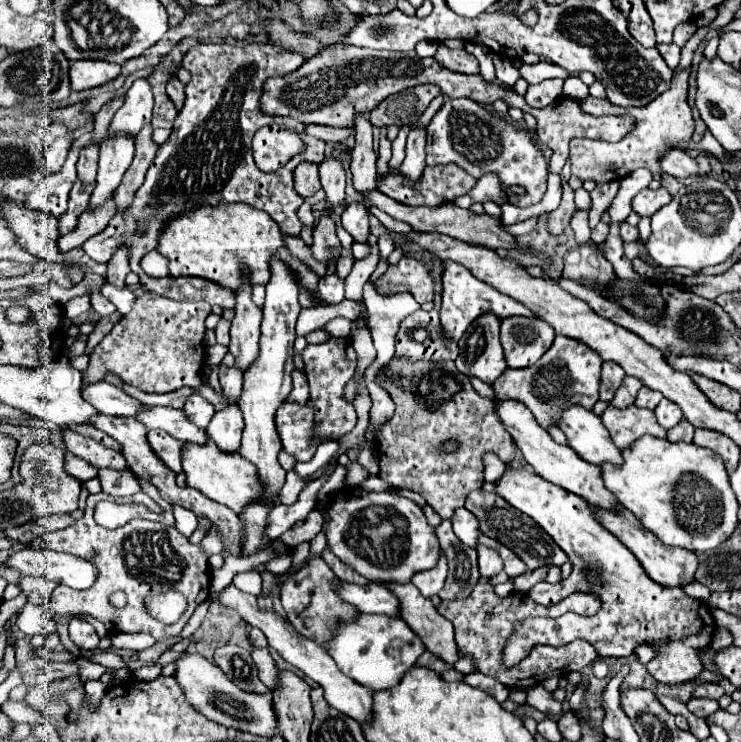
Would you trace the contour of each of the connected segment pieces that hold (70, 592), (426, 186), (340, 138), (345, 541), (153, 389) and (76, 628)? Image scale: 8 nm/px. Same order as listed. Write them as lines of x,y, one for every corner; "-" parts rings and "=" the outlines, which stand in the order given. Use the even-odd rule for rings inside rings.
99,493
87,497
85,517
77,521
75,525
47,533
33,543
37,547
45,547
59,553
71,553
77,555
97,567
97,579
89,589
71,589
67,585
57,585
51,597
51,609
55,615
67,615
67,613
89,613
97,621
101,621
109,633
149,633
157,641
177,637
195,607
209,597
209,565
207,565
207,553
201,545
191,543
185,535
181,535
175,527
167,527
163,523
145,521
145,519
133,519
127,525
109,531
99,527
93,521
93,509
95,503
105,501
112,497
-
183,575
183,577
179,577
-
181,579
187,579
189,585
179,585
-
191,579
191,581
189,581
-
175,589
183,593
183,597
189,601
187,615
181,615
181,619
173,625
165,625
151,617
145,609
145,597
149,597
155,591
169,591
-
117,591
123,591
127,595
125,607
113,607
109,597
=
437,165
437,167
425,167
423,175
413,181
409,177
405,177
399,169
389,167
389,171
385,175
377,175
377,189
389,197
393,197
395,201
401,201
405,205
427,205
427,207
437,207
443,205
447,201
453,201
457,195
469,193
475,187
477,179
471,177
469,173
465,173
463,167
459,165
=
305,125
305,133
323,141
331,141
331,143
343,143
349,135
353,135
353,131
349,129
337,129
337,127
323,127
323,125
=
343,487
335,493
329,507
329,521
325,525
327,545
337,557
373,583
409,583
411,577
419,571
433,569
441,557
441,547
435,537
435,529
423,517
421,507
405,497
391,493
369,493
361,487
=
147,291
137,297
133,309
123,315
93,349
83,381
101,381
107,371
113,371
125,383
147,393
169,393
183,386
200,387
201,367
205,359
205,319
209,313
211,305
205,301
171,301
=
73,619
69,623
69,637
83,651
95,651
99,647
99,635
97,635
97,631
89,623
85,623
85,621

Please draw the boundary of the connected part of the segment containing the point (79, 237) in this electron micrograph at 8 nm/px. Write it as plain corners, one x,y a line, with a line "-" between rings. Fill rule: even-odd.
111,199
105,205
93,209
91,213
81,213
77,229
73,229
71,233
67,233
59,239
59,249
65,253
73,247
83,245
83,241
87,241
91,235
99,233
111,221
113,215
115,215
115,205
111,205

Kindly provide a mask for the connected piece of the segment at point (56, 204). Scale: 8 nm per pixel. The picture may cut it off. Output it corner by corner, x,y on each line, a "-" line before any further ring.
87,131
79,139
73,141
73,145
69,149
69,157
67,157
65,165
61,167
61,171
55,173
55,175
49,175
49,179
27,197
25,207
41,209
45,213
51,213
53,217
61,215
67,209
69,191
71,191
73,183
77,181
75,165
77,165
77,159
79,159
79,151
85,145
93,143
93,135
95,135
93,131

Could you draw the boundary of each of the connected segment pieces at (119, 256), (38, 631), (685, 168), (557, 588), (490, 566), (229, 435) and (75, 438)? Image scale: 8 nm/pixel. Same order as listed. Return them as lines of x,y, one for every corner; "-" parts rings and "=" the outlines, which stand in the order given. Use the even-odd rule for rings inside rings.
121,245
117,251
115,251
115,255
111,257
111,261
107,263
107,267
109,267
109,271
107,271
107,283
111,283
111,285
115,285
117,289
123,289
125,287
125,277
127,277
127,273
131,271
129,269
129,245
=
27,603
19,613
17,613
17,627
33,637
33,635
49,635
49,633
55,633
55,621
51,619
51,613
45,605
37,607
37,605
31,605
=
673,149
671,153
665,153
661,157
661,165
663,165
663,171
667,171
669,175
673,175
677,179
687,179
687,177
697,177
699,175
697,159
687,155
685,151
679,151
679,149
=
507,467
505,473
495,481
495,493
501,495
509,505
529,515
539,523
555,543
569,555
575,565
575,573
565,581
555,585
543,581
529,589
529,597
535,603
551,605
571,595
573,591
591,589
601,595
603,607
593,617
583,617
577,613
565,613
557,619
531,617
517,625
511,641
505,649
505,665
519,663
533,645
563,645
573,639
589,639
599,657
629,657
631,649
639,643
653,643
661,647
661,667
649,667
649,673
663,683
679,683
695,679
703,665
695,657
695,649
707,647
711,643
715,621
705,603
691,599
681,587
663,587
643,573
643,567
631,555
623,543
613,537
605,527
593,519
591,505
579,499
579,495
561,489
559,485
545,481
537,473
527,469
=
477,545
477,553
479,553
479,573
481,573
481,577
491,579
499,571
503,571
501,557
493,549
483,547
483,545
=
229,403
223,411
217,411
207,427
207,433
213,437
219,449
227,453
239,449
241,431
243,431
243,411
239,403
=
63,431
63,439
65,439
67,451
85,459
89,465
93,465
97,469
107,467
107,469
115,469
115,471
127,471
127,461
119,451
107,449
93,439
71,433
71,431

